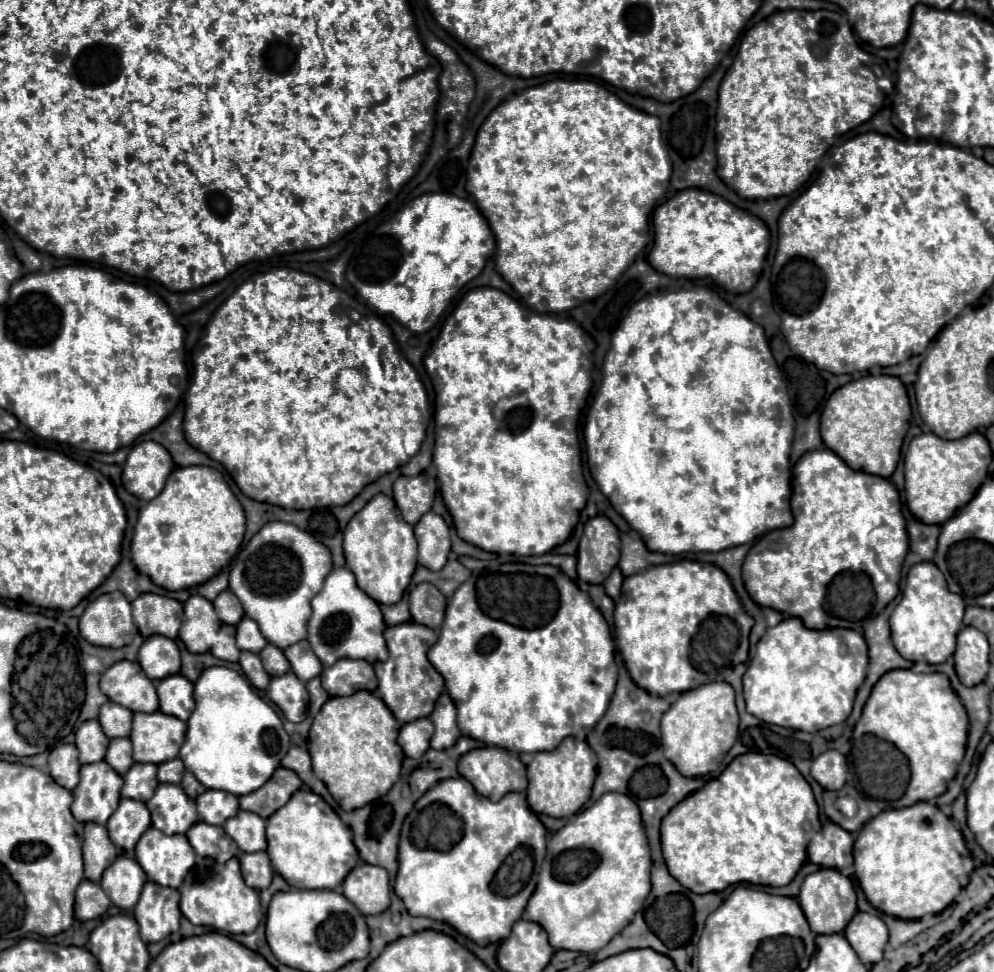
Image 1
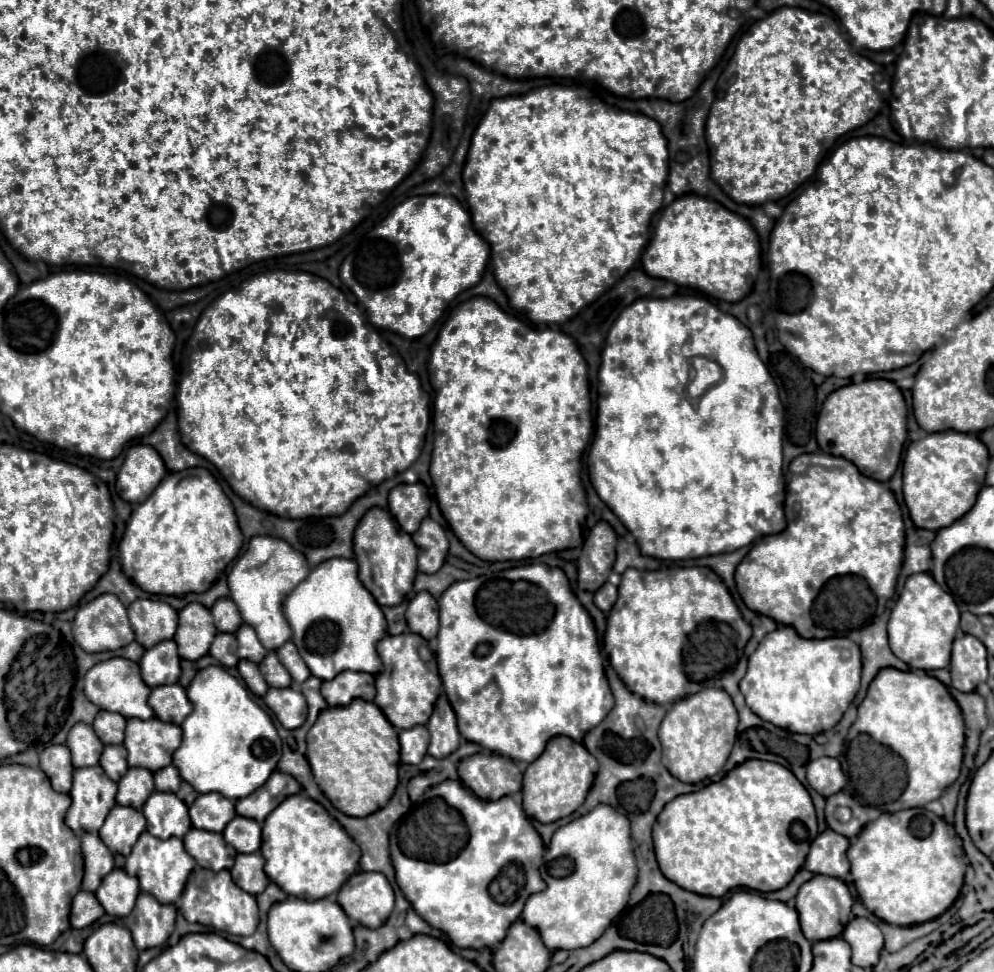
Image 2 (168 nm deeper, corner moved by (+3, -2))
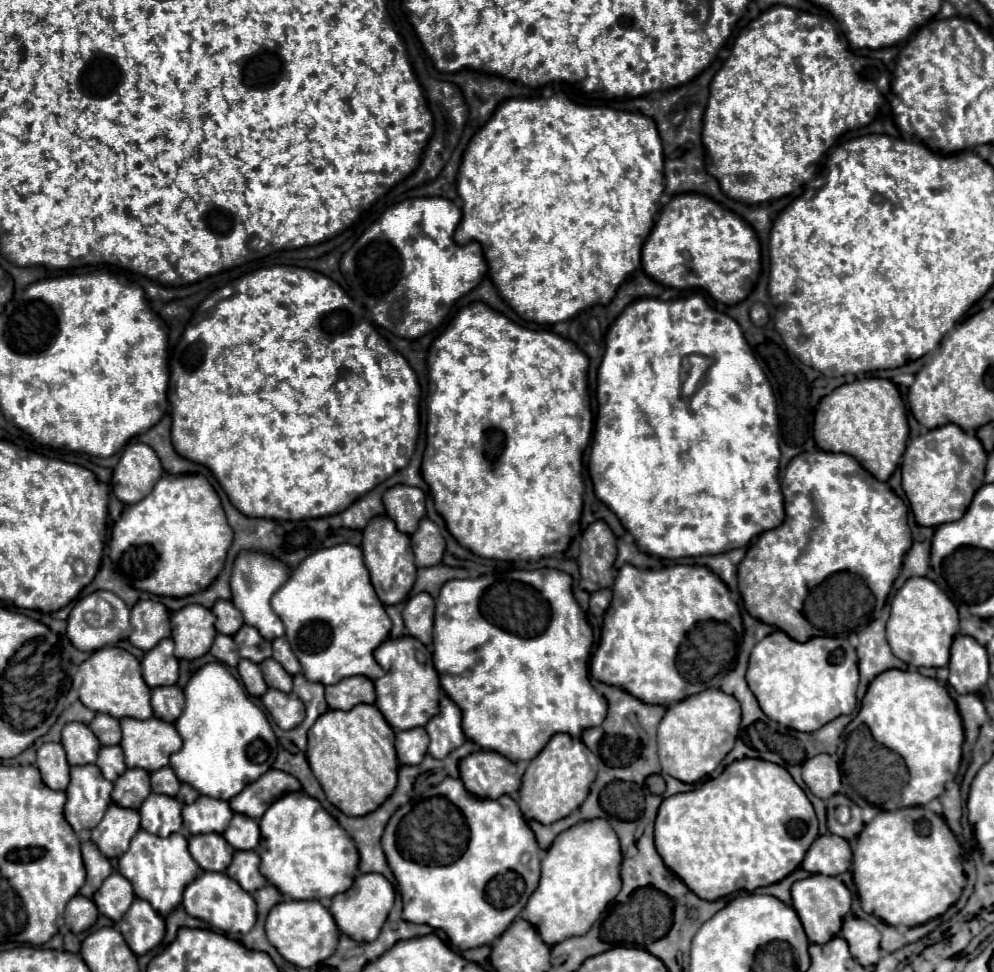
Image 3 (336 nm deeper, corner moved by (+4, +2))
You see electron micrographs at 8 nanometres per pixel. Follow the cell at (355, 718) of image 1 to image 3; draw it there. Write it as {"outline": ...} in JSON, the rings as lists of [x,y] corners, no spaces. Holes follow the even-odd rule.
{"outline":[[[356,705],[350,711],[326,711],[308,731],[308,751],[306,757],[310,761],[310,768],[318,783],[322,785],[326,799],[338,807],[344,815],[362,817],[366,813],[376,811],[394,791],[396,787],[396,773],[398,773],[398,759],[394,747],[395,732],[382,713],[374,705]]]}

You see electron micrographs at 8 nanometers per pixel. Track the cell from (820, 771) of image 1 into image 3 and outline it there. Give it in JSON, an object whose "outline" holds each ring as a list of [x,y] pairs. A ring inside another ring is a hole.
{"outline":[[[816,755],[802,763],[802,779],[812,795],[828,799],[842,787],[838,763],[830,755]]]}

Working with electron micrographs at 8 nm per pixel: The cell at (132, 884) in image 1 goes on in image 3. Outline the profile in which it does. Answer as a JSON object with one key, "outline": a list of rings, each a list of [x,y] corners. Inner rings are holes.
{"outline":[[[112,873],[102,883],[98,893],[94,893],[92,899],[94,899],[98,911],[116,923],[122,919],[126,909],[132,905],[134,891],[132,891],[130,881],[126,881],[120,873]]]}

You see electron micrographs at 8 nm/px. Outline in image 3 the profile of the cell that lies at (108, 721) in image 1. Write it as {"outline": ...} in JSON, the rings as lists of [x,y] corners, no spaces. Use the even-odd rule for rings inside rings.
{"outline":[[[98,713],[92,719],[90,729],[94,729],[94,735],[98,737],[98,741],[102,741],[102,745],[118,745],[120,743],[120,721],[110,715]]]}

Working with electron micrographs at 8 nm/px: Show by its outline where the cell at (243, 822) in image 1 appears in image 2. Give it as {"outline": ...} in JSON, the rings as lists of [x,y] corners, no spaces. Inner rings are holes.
{"outline":[[[235,817],[227,823],[223,837],[239,853],[255,853],[261,847],[261,825],[249,817]]]}

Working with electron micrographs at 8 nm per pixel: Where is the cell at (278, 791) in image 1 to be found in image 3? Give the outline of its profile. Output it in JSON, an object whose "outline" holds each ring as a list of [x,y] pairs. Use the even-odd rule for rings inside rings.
{"outline":[[[270,769],[258,781],[254,781],[254,785],[246,785],[242,793],[232,797],[230,809],[234,813],[242,813],[252,819],[260,819],[274,801],[278,801],[286,793],[294,793],[300,789],[302,789],[300,781],[296,777],[290,777],[290,773]]]}

